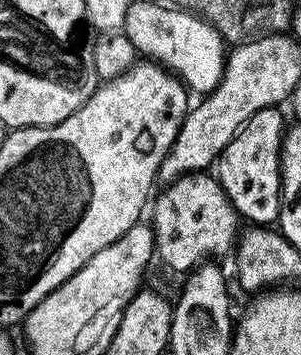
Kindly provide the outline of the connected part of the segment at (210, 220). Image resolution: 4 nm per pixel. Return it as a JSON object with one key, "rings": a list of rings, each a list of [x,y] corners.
{"rings":[[[199,172],[199,173],[186,173],[184,175],[180,175],[178,179],[174,182],[169,183],[165,187],[166,191],[163,192],[162,195],[159,196],[158,199],[153,199],[152,202],[152,210],[154,206],[154,220],[152,220],[152,227],[154,231],[154,252],[157,258],[157,261],[162,261],[164,265],[167,266],[170,270],[183,270],[183,272],[189,272],[203,264],[209,263],[211,260],[222,260],[218,258],[222,258],[231,253],[235,249],[236,239],[240,233],[240,225],[238,226],[238,222],[240,223],[240,215],[237,210],[234,209],[234,205],[228,200],[228,196],[222,191],[222,185],[218,183],[217,177],[213,173],[210,172]]]}

